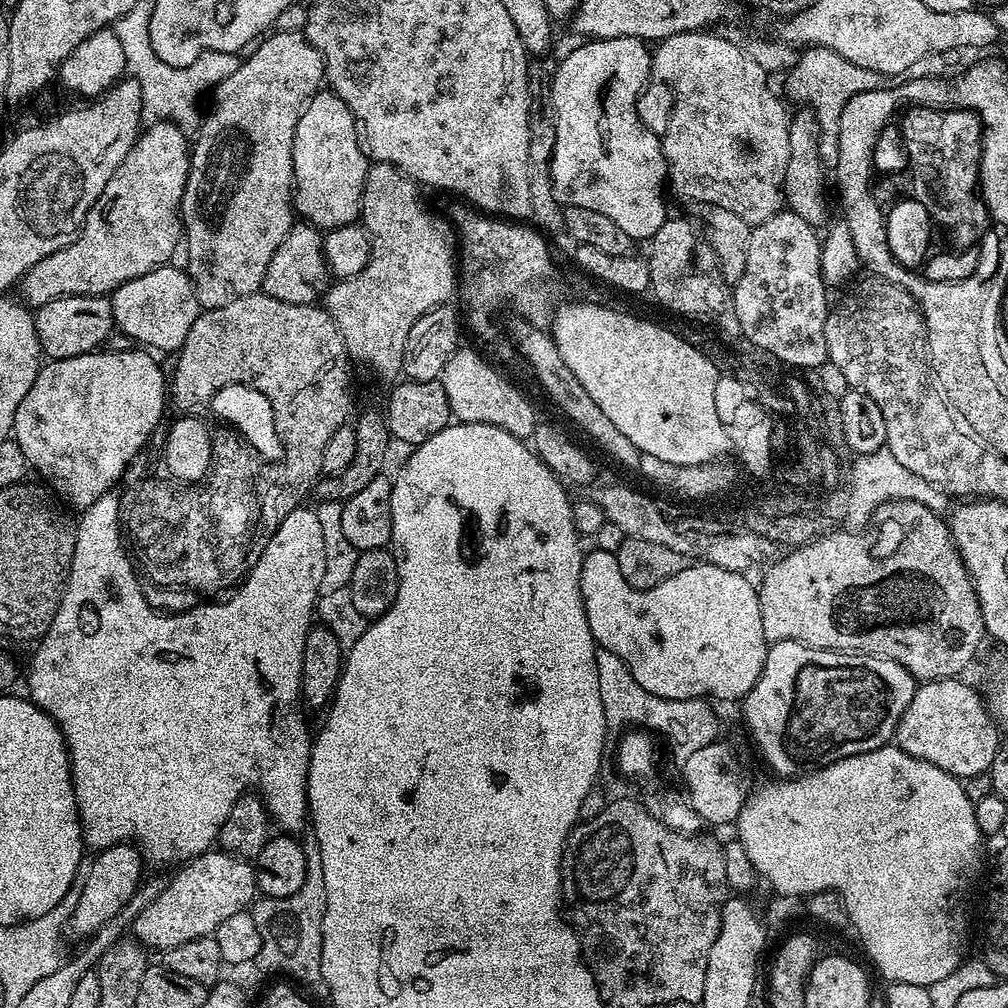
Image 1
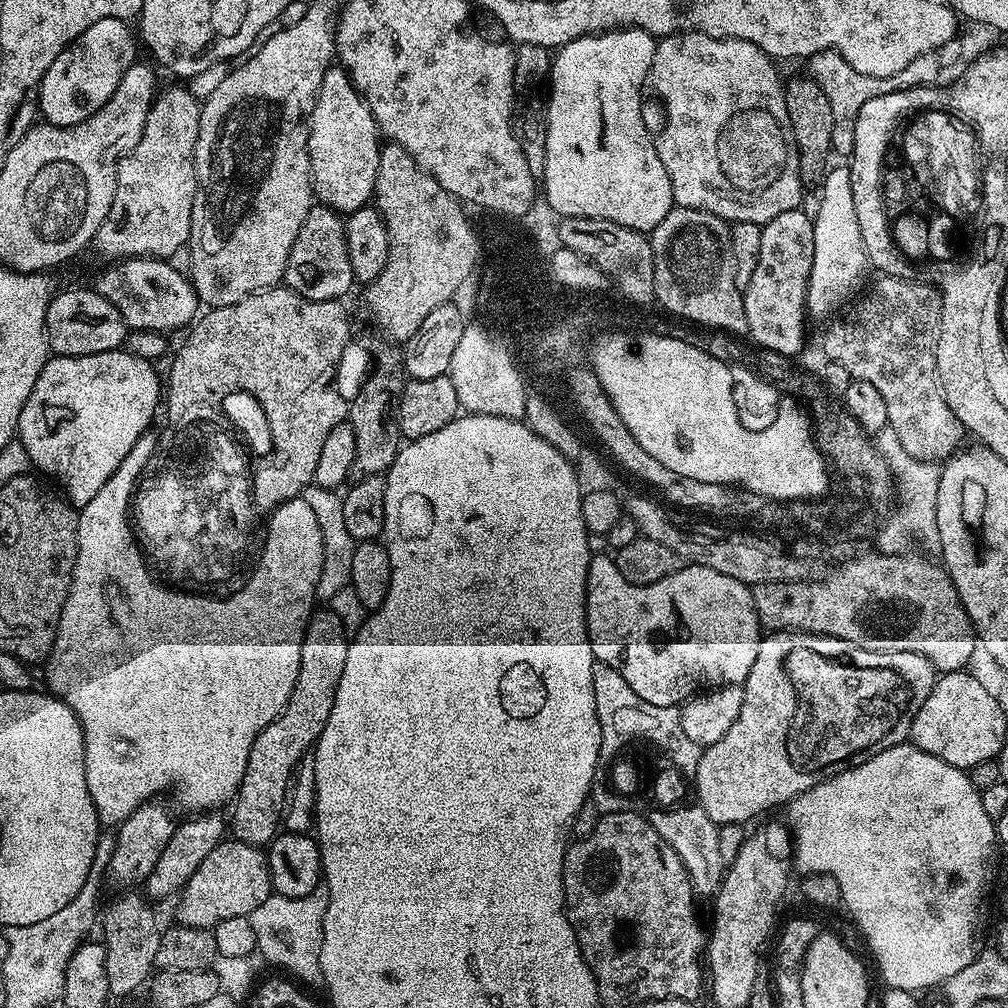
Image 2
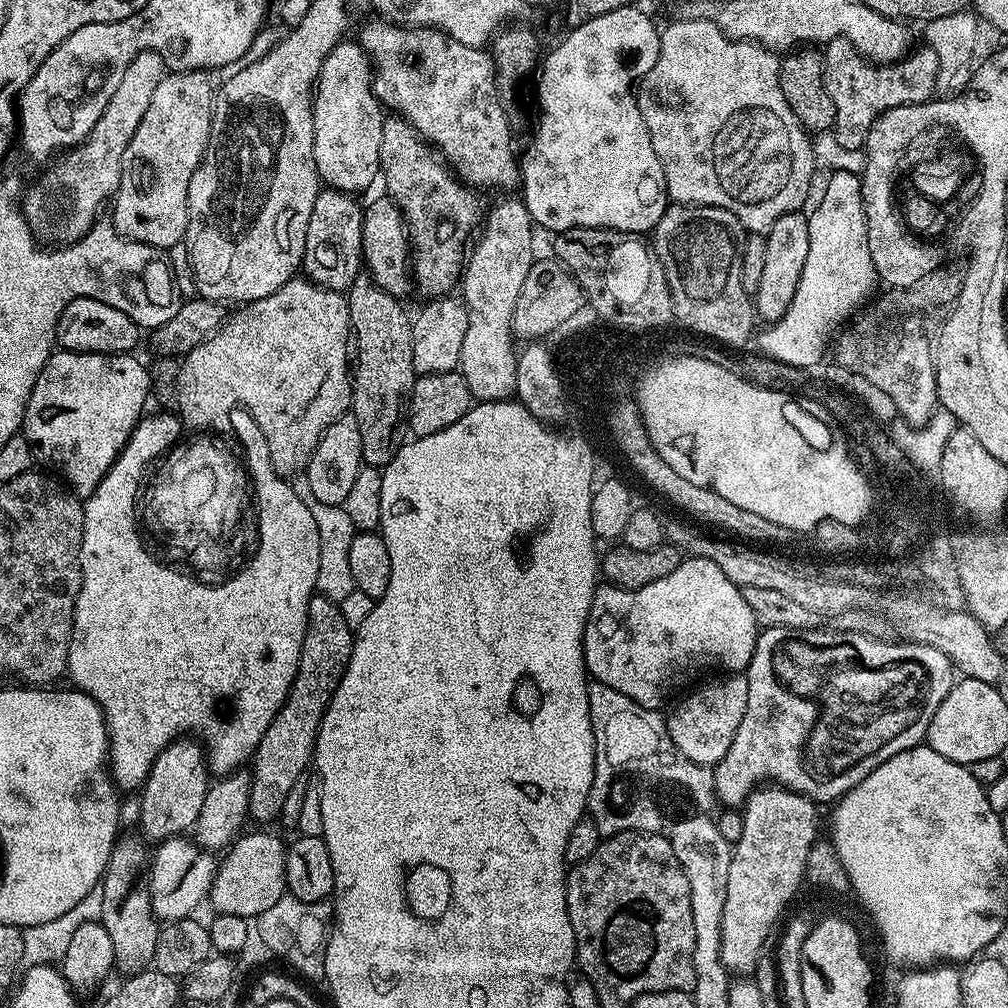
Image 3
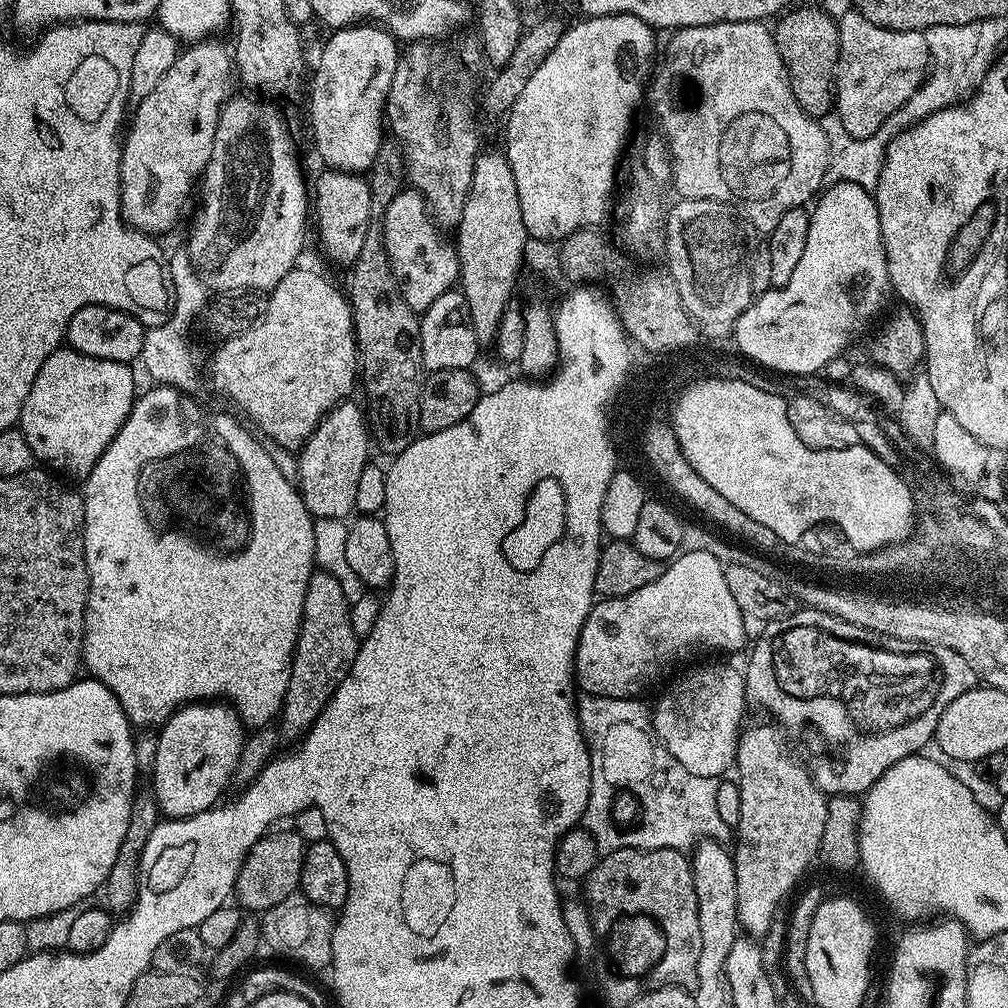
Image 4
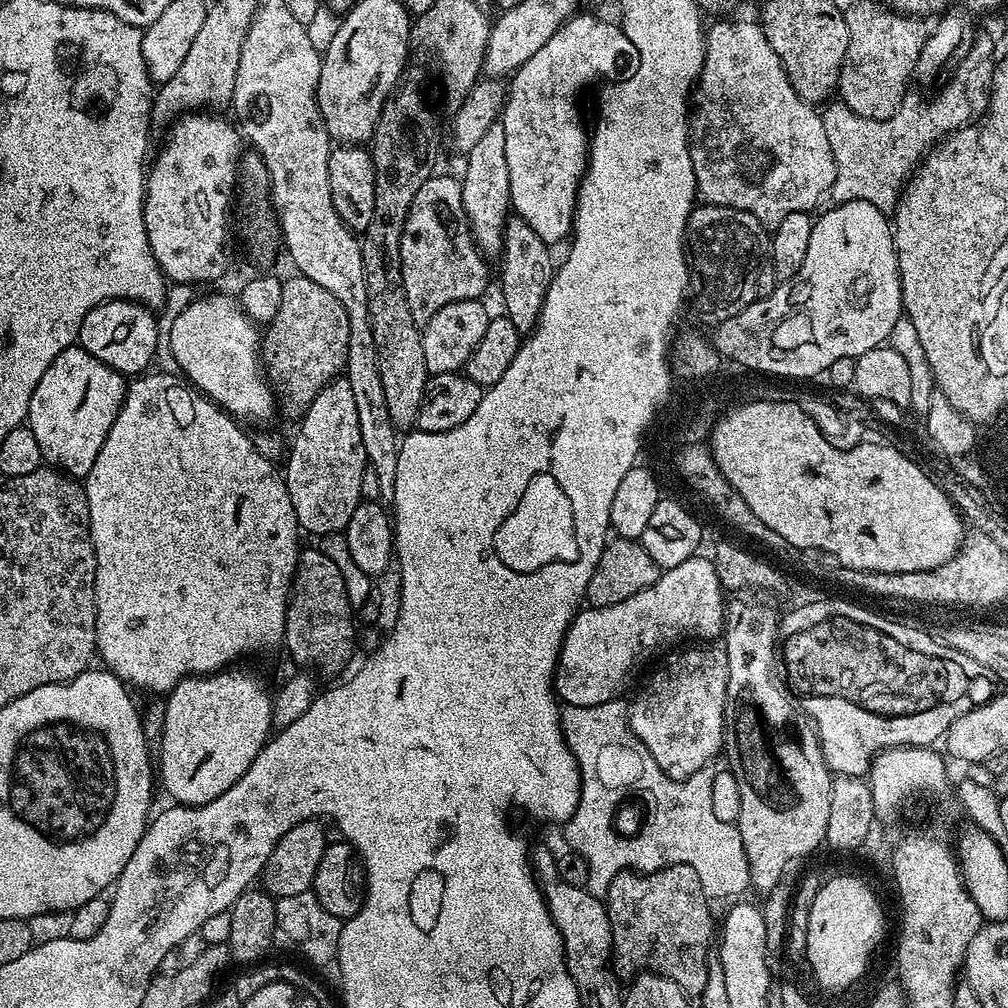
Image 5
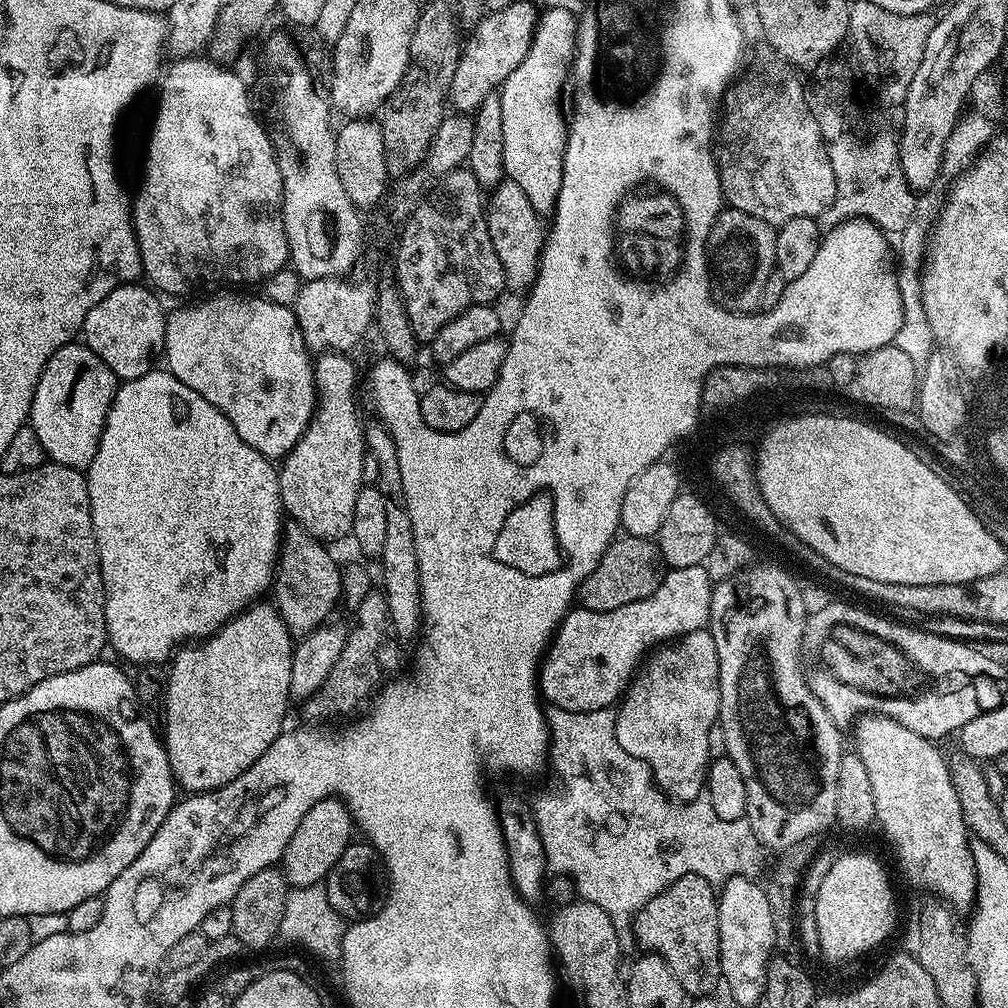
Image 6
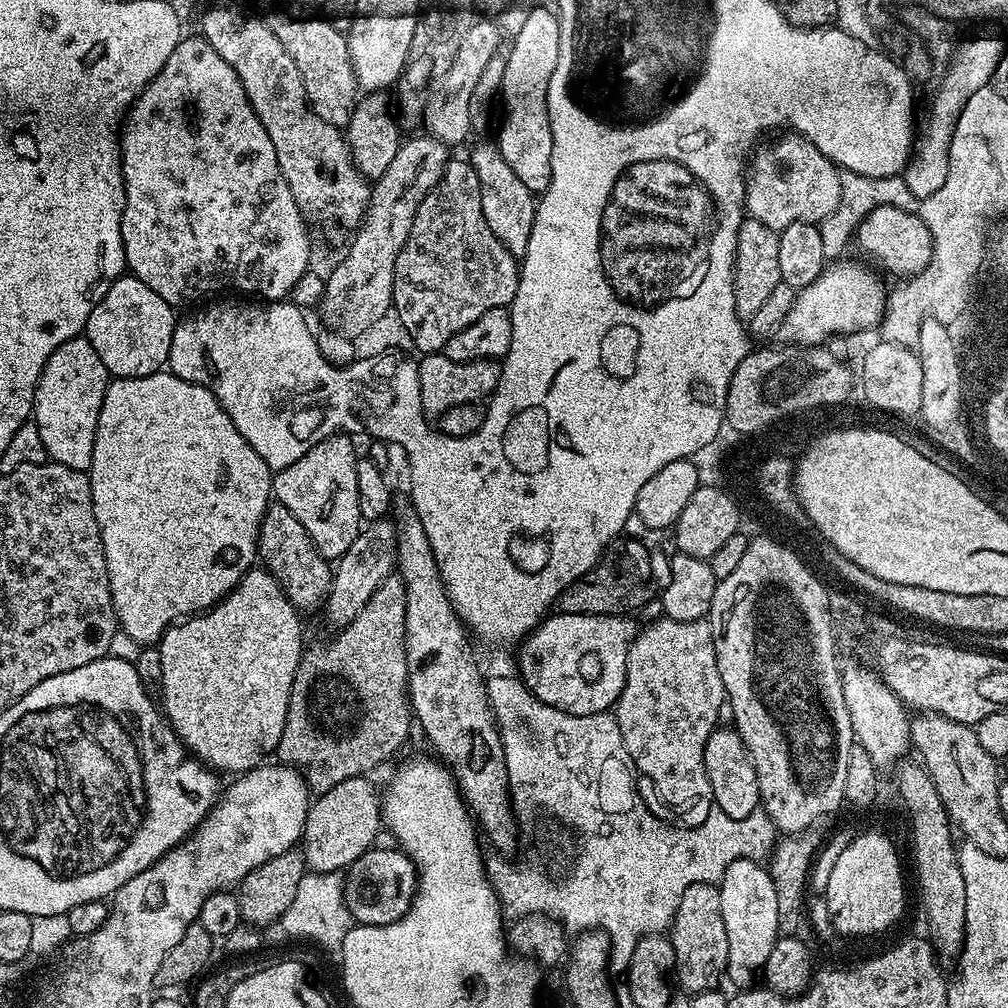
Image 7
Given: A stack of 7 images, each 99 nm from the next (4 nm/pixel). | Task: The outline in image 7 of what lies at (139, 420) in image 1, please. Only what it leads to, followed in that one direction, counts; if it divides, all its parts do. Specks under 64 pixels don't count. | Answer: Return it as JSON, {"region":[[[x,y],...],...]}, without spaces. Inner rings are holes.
{"region":[[[81,334],[62,342],[46,362],[36,383],[34,423],[46,445],[51,463],[70,466],[70,470],[88,472],[94,458],[94,442],[100,421],[102,402],[110,383],[110,373],[102,366],[98,350]]]}

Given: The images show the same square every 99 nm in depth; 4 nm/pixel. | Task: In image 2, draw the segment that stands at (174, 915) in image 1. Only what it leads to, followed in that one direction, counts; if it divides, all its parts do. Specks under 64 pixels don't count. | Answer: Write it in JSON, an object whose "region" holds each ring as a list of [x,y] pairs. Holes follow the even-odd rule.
{"region":[[[225,838],[206,854],[202,866],[198,866],[184,883],[178,896],[181,900],[178,920],[191,928],[213,929],[218,922],[226,922],[226,918],[251,917],[253,910],[262,906],[270,895],[273,890],[265,849],[235,838]]]}

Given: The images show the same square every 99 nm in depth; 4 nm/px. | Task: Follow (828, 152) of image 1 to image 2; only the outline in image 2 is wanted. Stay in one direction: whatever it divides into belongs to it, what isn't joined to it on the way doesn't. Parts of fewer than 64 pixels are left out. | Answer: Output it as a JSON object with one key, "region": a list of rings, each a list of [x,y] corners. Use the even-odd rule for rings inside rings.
{"region":[[[827,48],[821,52],[815,52],[813,56],[807,57],[807,71],[812,79],[822,86],[822,94],[826,94],[826,99],[830,102],[830,111],[834,114],[834,134],[832,135],[832,152],[835,155],[851,157],[854,146],[854,122],[858,118],[858,110],[866,106],[872,98],[878,98],[882,94],[894,94],[898,90],[907,88],[927,88],[935,85],[941,79],[940,57],[936,52],[922,54],[922,58],[914,58],[906,70],[902,70],[893,76],[886,78],[870,78],[870,74],[858,74],[842,54],[833,52]]]}

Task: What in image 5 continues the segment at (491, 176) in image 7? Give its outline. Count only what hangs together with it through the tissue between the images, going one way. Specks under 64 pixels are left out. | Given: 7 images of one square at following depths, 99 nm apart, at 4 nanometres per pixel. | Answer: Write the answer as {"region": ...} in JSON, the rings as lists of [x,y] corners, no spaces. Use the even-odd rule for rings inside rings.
{"region":[[[509,215],[506,226],[504,227],[504,250],[498,257],[500,263],[500,296],[504,299],[503,315],[510,318],[510,322],[514,322],[514,326],[522,334],[531,333],[536,327],[536,319],[540,316],[542,310],[542,302],[546,298],[546,290],[552,281],[554,271],[554,263],[552,264],[552,256],[549,245],[542,242],[542,238],[538,238],[538,234],[534,234],[534,230],[530,230],[530,226],[526,226],[524,219],[518,215]]]}

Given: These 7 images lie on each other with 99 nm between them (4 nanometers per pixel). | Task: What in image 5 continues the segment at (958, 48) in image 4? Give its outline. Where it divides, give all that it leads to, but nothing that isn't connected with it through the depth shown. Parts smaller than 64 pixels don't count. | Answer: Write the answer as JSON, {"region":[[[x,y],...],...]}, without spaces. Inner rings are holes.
{"region":[[[964,68],[954,73],[953,80],[941,94],[940,100],[934,101],[927,108],[924,108],[923,102],[915,94],[905,96],[896,113],[885,120],[862,118],[843,102],[829,103],[822,115],[836,167],[836,181],[830,193],[831,203],[837,205],[861,199],[862,202],[873,203],[885,214],[891,213],[904,191],[906,181],[929,147],[928,136],[935,132],[947,134],[965,127],[973,119],[972,111],[980,114],[987,109],[988,92],[972,86],[970,80],[966,81],[967,74]]]}

